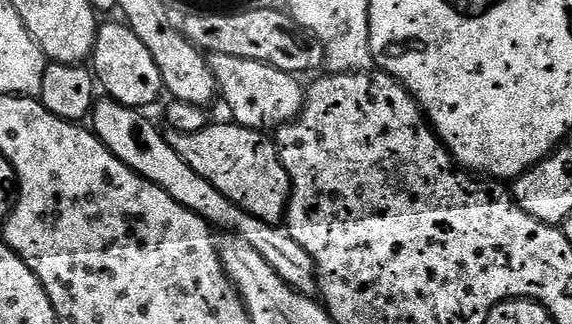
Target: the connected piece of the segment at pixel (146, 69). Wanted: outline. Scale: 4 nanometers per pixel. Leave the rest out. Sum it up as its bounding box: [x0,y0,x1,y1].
[91,22,165,109]

